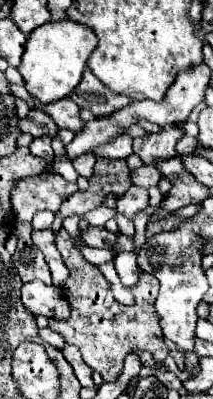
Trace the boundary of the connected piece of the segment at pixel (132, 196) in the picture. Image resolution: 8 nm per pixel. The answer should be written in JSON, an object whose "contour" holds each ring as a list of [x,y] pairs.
{"contour":[[[130,186],[130,190],[118,200],[118,212],[124,214],[128,220],[132,220],[136,214],[144,212],[148,208],[148,190]]]}

